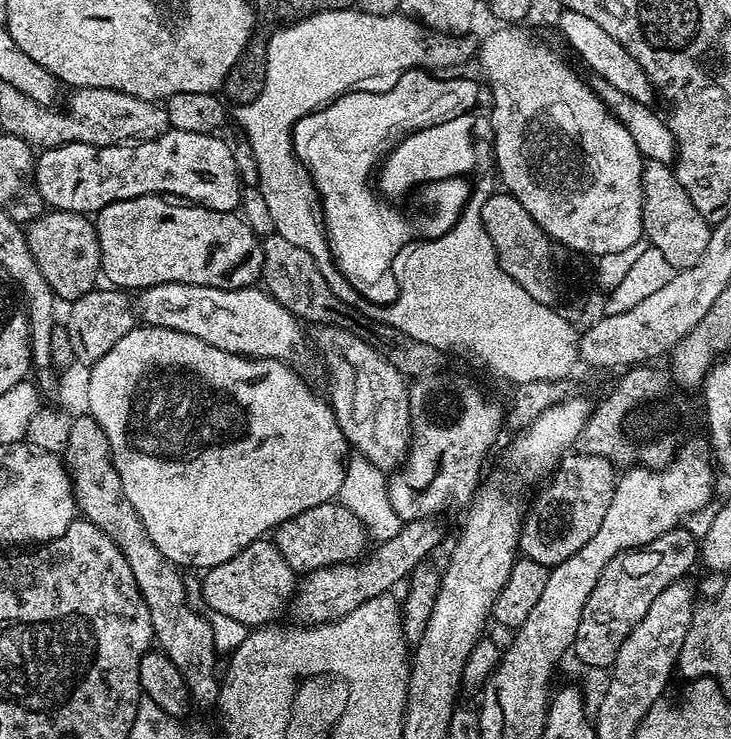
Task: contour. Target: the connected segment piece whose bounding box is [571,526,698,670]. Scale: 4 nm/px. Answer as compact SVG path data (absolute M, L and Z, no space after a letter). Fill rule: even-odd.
M684 526L670 530L649 544L640 548L630 548L620 552L602 570L598 586L590 590L586 606L582 606L582 622L578 622L578 634L574 638L571 651L588 668L611 669L622 642L646 618L646 610L654 603L654 598L666 590L666 586L677 583L698 560L698 540Z

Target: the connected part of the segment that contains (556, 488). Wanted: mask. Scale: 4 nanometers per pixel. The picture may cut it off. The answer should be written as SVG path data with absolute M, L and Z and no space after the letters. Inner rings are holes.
M565 455L557 463L550 479L543 485L545 488L537 494L532 509L529 512L527 509L522 516L519 551L539 564L555 566L570 558L570 554L582 550L582 546L598 534L610 498L614 498L618 479L614 465L601 456L575 455Z

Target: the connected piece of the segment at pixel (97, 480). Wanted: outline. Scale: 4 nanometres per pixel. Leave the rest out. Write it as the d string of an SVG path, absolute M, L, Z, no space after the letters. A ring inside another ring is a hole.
M83 414L73 419L62 459L72 479L72 493L76 495L79 515L105 532L118 546L118 550L122 550L126 562L130 562L130 574L134 574L134 582L146 602L146 610L150 610L152 634L159 651L165 652L170 662L178 666L178 674L182 674L186 682L191 703L201 704L204 708L212 704L213 707L220 699L221 681L218 672L216 676L218 653L211 626L203 615L199 616L192 609L195 607L189 601L181 569L171 564L158 550L158 546L154 546L134 506L130 506L112 461L110 442L102 426L98 426L92 416Z

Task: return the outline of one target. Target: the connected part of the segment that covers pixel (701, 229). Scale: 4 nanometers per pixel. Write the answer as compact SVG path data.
M645 161L643 168L643 230L649 245L665 255L674 270L693 268L705 253L711 223L698 213L689 194L679 182L675 169L658 161Z

